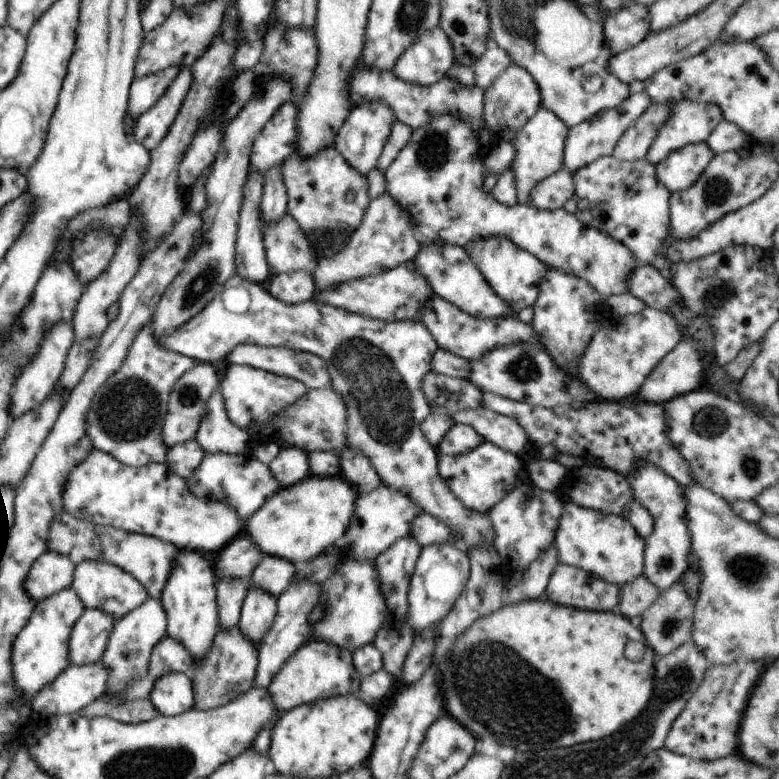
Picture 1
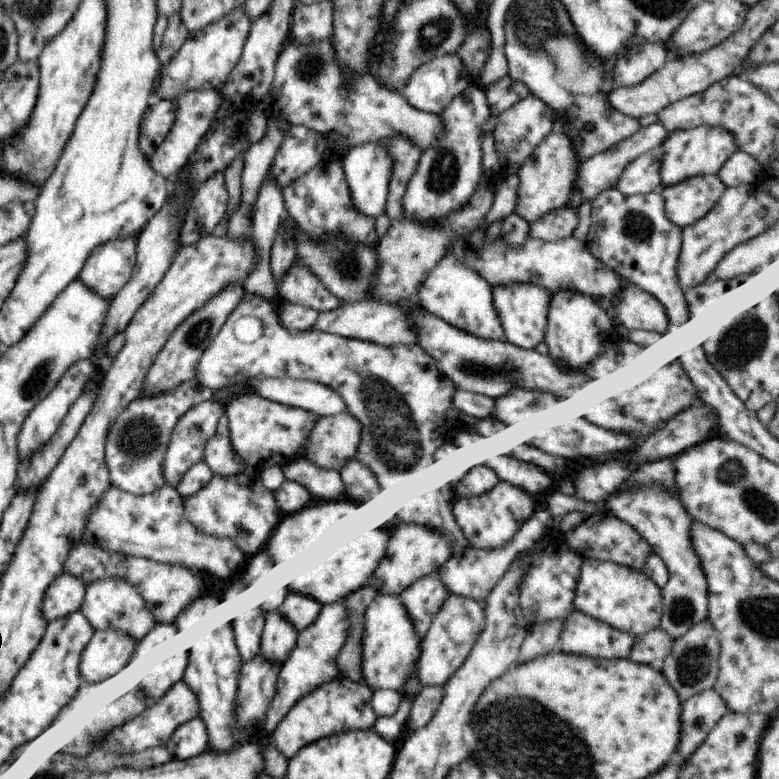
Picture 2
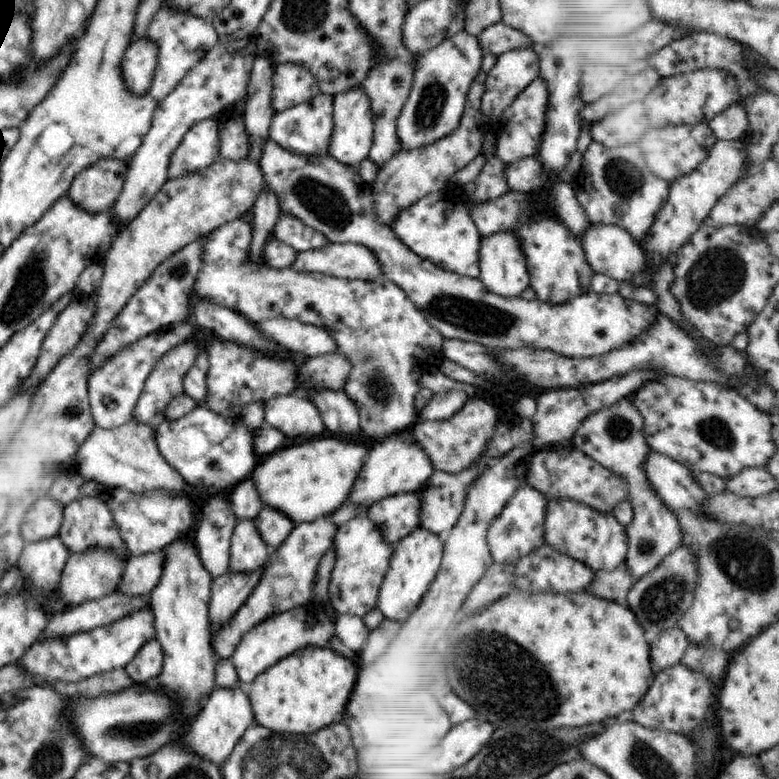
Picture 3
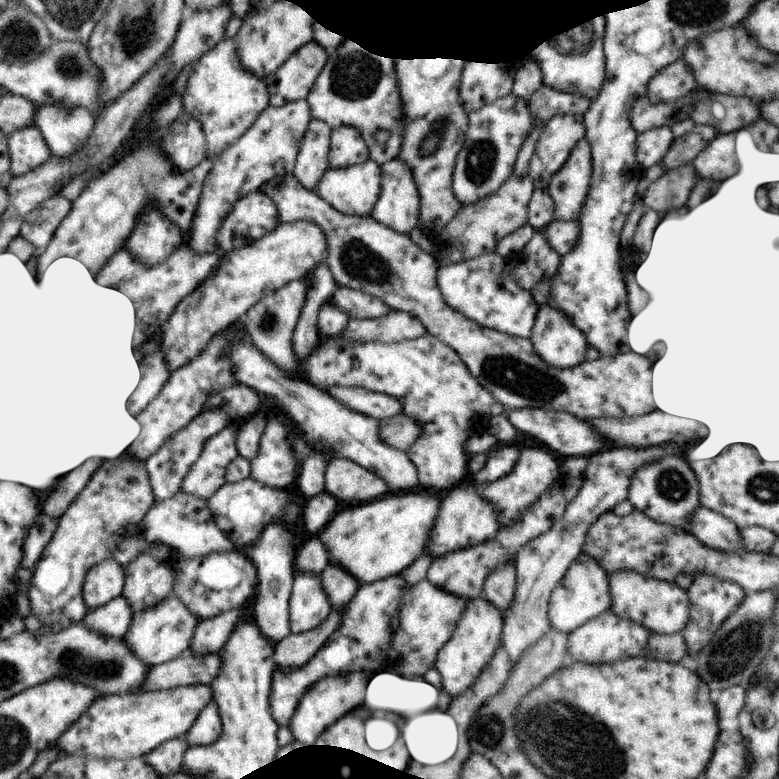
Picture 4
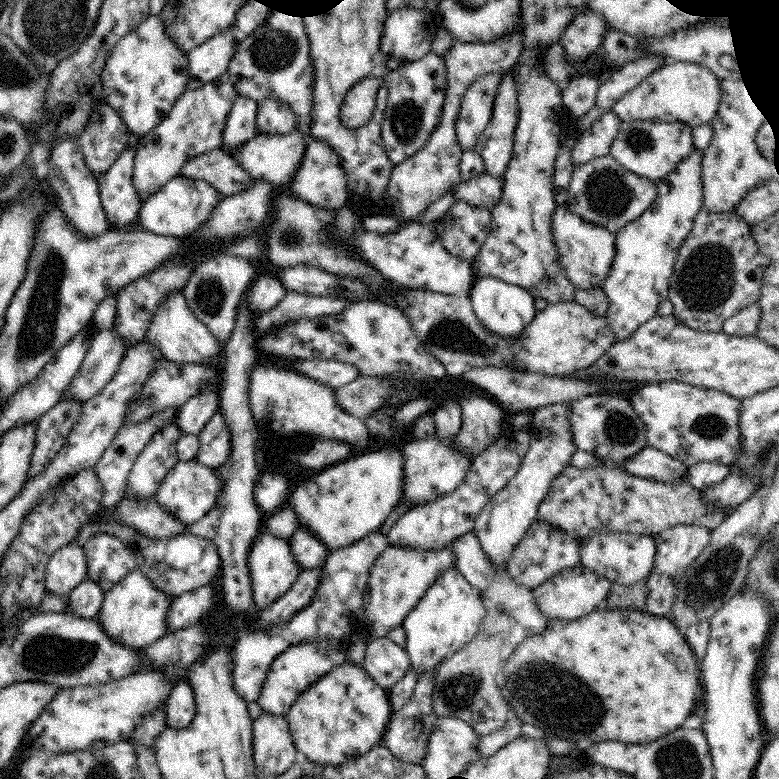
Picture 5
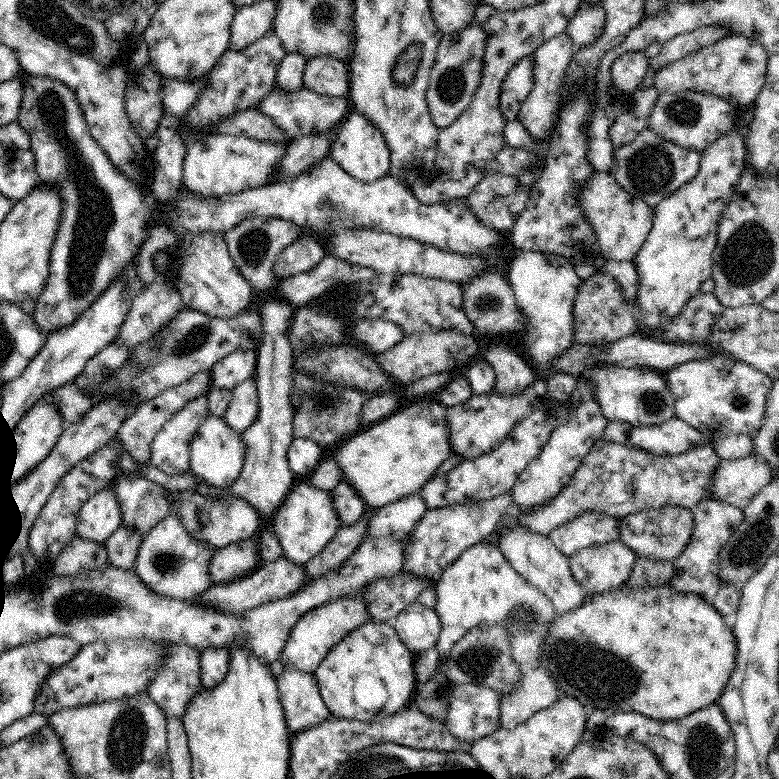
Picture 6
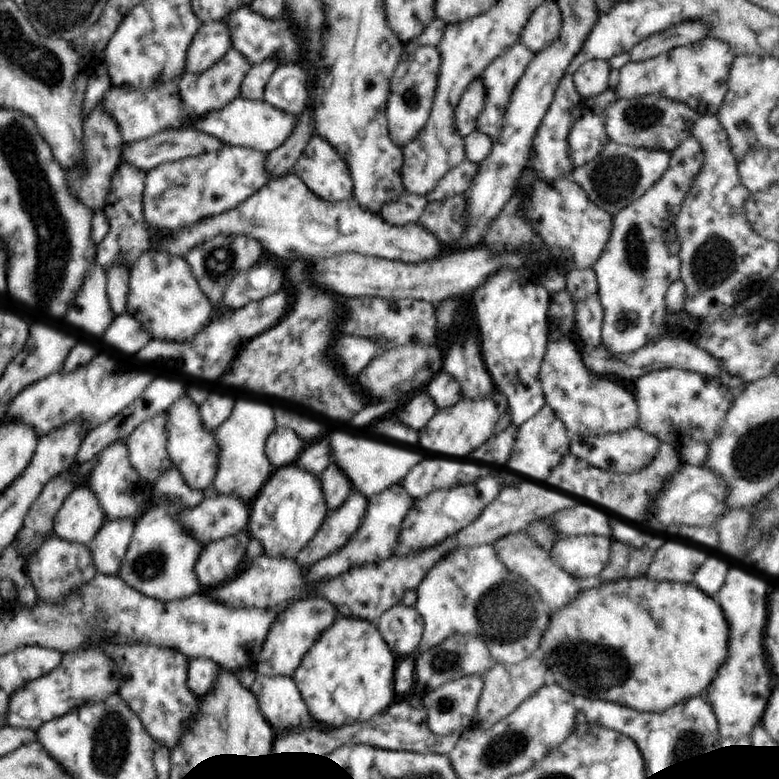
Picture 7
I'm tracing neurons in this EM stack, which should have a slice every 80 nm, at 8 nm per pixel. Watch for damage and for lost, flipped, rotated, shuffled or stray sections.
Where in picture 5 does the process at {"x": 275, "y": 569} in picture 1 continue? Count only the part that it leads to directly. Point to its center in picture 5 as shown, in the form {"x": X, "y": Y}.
{"x": 310, "y": 552}

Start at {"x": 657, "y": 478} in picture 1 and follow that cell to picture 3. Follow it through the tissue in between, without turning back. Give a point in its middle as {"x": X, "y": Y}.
{"x": 615, "y": 438}

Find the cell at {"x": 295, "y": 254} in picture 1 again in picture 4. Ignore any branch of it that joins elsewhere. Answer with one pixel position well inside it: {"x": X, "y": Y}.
{"x": 356, "y": 305}

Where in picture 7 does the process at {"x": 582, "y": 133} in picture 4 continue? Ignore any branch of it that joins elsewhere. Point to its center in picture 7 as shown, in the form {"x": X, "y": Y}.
{"x": 472, "y": 102}

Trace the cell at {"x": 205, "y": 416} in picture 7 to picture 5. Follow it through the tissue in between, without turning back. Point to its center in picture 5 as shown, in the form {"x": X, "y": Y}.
{"x": 214, "y": 441}

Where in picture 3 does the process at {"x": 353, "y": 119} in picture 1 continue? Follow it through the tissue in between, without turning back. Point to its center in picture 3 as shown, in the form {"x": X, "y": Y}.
{"x": 354, "y": 125}

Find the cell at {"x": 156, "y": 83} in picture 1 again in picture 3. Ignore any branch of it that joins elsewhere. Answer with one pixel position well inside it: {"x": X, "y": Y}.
{"x": 141, "y": 60}

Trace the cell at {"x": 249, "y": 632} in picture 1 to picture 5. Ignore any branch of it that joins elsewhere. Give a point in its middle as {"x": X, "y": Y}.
{"x": 273, "y": 570}

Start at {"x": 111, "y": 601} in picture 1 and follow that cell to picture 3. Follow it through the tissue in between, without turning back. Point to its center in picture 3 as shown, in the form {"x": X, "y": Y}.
{"x": 88, "y": 523}

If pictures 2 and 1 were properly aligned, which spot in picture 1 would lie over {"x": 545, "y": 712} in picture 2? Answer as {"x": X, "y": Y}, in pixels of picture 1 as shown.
{"x": 526, "y": 666}

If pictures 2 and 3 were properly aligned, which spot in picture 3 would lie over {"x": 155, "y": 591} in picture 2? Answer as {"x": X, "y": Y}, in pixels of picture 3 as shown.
{"x": 131, "y": 523}

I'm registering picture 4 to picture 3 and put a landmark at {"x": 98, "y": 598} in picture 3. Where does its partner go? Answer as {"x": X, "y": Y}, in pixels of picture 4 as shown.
{"x": 159, "y": 665}

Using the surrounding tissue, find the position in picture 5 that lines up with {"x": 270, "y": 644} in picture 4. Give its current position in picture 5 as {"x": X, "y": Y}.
{"x": 238, "y": 622}

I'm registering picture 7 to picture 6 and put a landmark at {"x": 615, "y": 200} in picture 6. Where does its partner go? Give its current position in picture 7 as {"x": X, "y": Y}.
{"x": 581, "y": 208}

